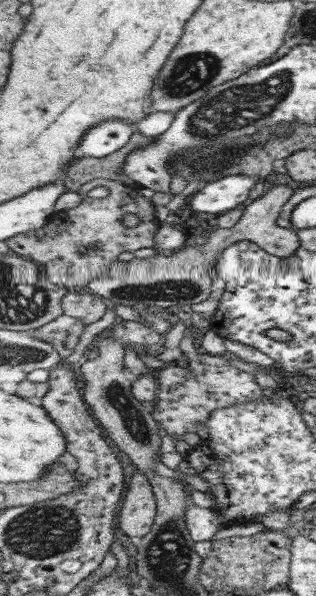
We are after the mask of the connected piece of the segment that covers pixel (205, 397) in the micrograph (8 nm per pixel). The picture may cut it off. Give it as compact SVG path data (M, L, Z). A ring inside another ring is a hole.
M187 326L185 337L180 348L186 355L184 359L178 359L166 364L162 369L157 370L160 377L160 394L154 404L155 419L165 429L166 435L162 437L162 456L160 462L166 467L174 470L183 458L175 450L176 440L182 440L186 432L198 432L198 424L207 427L207 422L212 418L216 410L224 410L236 404L248 404L258 402L268 392L266 388L256 382L252 373L244 372L234 366L202 366L200 354L196 352L192 340L197 336L196 327Z

